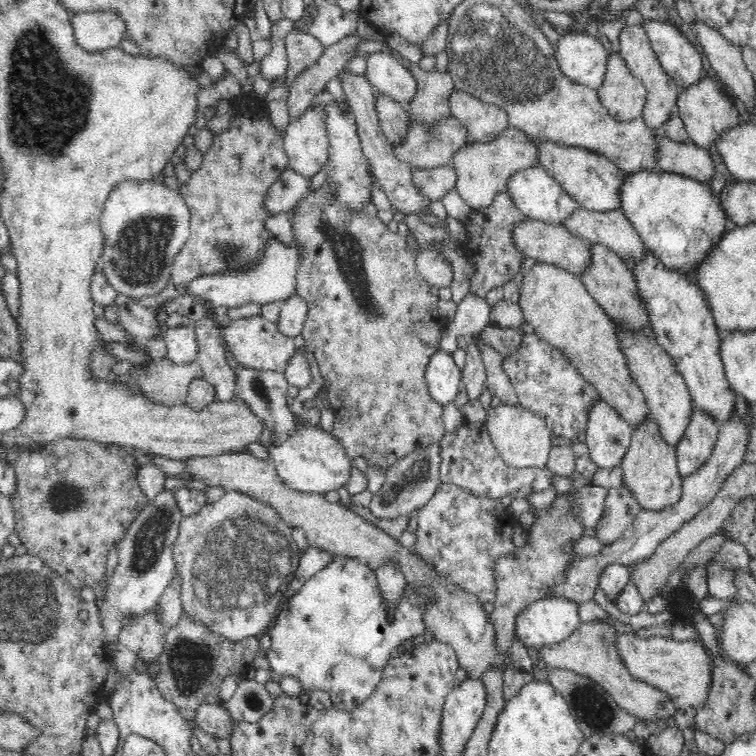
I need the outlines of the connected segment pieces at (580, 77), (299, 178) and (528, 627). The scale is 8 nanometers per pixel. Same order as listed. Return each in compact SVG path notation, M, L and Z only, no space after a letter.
M565 30L559 34L558 43L556 44L557 66L562 74L580 85L593 89L600 88L605 77L608 57L598 39L591 35L570 33Z
M286 170L280 179L269 189L265 206L272 216L288 212L302 198L311 192L313 178L306 178L296 170Z
M544 597L531 602L516 617L516 640L522 642L530 651L541 650L544 649L544 646L566 641L580 624L579 614L576 609L578 609L578 603L572 602L568 598Z

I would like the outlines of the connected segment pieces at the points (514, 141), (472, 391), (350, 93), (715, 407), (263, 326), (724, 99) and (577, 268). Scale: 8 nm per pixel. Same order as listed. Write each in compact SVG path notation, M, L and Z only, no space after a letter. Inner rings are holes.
M506 127L490 142L468 141L452 154L451 165L456 173L455 190L468 207L473 210L485 209L492 204L495 196L506 192L506 186L514 173L538 167L540 152L534 138L514 127Z
M469 336L468 348L466 352L465 367L461 382L466 386L469 402L476 402L482 397L482 392L486 389L486 373L479 350L475 347L474 336Z
M346 75L343 78L342 89L348 99L349 109L352 110L352 114L355 114L353 119L357 128L356 134L360 138L362 153L366 156L366 161L372 167L372 173L378 179L382 189L384 189L386 197L391 201L393 209L405 215L410 213L423 214L423 212L432 213L427 208L430 201L424 198L422 193L418 193L414 183L412 183L411 166L396 159L393 147L388 141L388 137L384 135L384 131L382 131L377 117L378 113L373 103L374 88L368 82L368 79L365 75ZM424 209L428 211L424 211Z
M646 249L645 252L639 261L630 263L631 271L635 277L636 289L638 289L642 303L647 310L648 326L657 336L658 344L672 357L678 372L683 376L692 395L693 405L714 417L718 423L727 421L727 418L734 413L735 400L738 395L731 389L723 369L723 362L719 355L722 333L714 322L711 309L701 291L684 272L666 267L650 249Z
M260 316L228 321L222 331L225 350L232 354L238 366L250 370L274 370L284 373L285 366L296 350L292 338L280 334L275 323Z
M702 76L695 84L685 86L679 91L677 101L677 115L683 120L685 129L691 142L705 146L715 144L720 136L730 129L731 126L738 125L738 108L731 94L721 84L712 78Z
M526 219L512 229L512 241L524 257L534 258L540 263L556 265L562 270L582 274L583 270L591 264L591 244L580 237L576 237L561 225Z

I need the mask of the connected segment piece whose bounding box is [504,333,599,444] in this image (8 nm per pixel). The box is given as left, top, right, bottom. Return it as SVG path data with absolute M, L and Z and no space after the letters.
M526 333L519 351L504 358L504 372L511 380L519 404L545 419L553 438L561 438L573 444L585 434L588 412L599 399L599 392L586 382L573 362L561 350L550 346L535 333Z

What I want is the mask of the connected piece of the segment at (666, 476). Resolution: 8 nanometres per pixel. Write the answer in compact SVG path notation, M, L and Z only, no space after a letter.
M650 414L632 429L630 444L626 449L620 466L623 472L623 484L633 494L642 509L662 510L679 501L681 482L675 447L661 437L659 426Z

